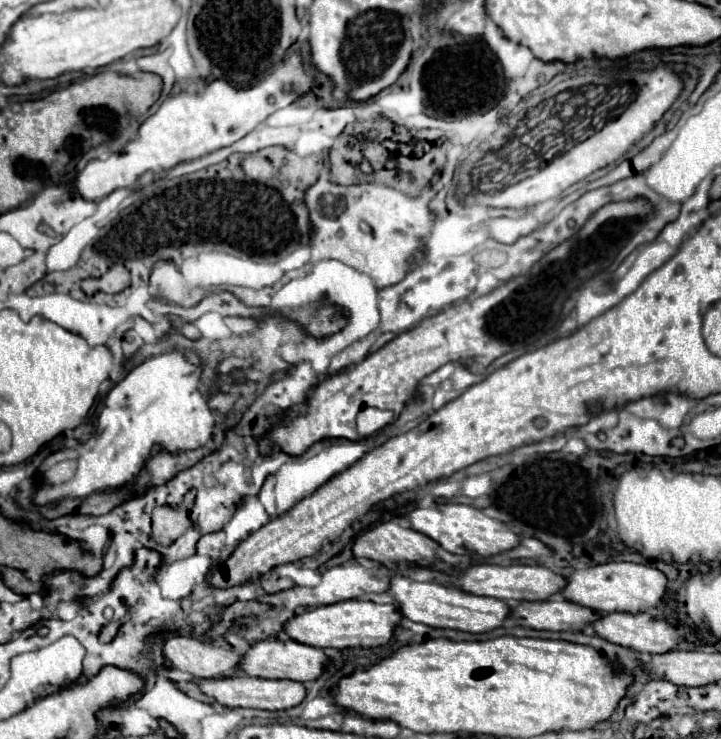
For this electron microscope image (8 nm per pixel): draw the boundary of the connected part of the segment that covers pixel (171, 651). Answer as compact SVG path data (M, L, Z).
M172 635L164 641L164 655L172 667L190 673L196 679L234 677L240 665L238 653L180 635Z

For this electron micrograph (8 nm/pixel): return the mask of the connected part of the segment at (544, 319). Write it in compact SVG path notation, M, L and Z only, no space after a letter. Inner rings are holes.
M646 197L604 205L582 225L578 235L548 251L526 275L520 275L486 295L428 317L414 329L394 337L382 349L368 355L362 363L318 383L308 397L304 411L290 411L276 417L272 427L258 437L260 455L284 451L298 457L322 439L360 441L356 431L356 415L360 409L378 407L400 415L410 399L418 399L420 381L438 367L452 361L464 365L472 373L484 373L500 355L536 343L546 335L546 327L552 331L560 323L566 299L570 299L570 295L592 277L608 271L618 251L642 227L642 223L654 217L654 213L654 205Z

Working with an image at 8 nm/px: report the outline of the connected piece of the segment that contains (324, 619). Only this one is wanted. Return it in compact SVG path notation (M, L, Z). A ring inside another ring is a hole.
M342 601L326 607L306 609L304 613L290 619L284 627L284 631L298 643L312 645L312 647L336 647L336 649L372 649L388 645L396 625L404 619L400 609L396 605L378 605L372 601Z

